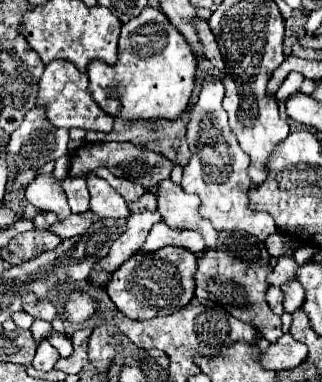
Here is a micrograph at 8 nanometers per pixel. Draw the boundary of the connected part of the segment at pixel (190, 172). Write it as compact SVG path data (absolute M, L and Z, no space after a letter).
M215 72L203 74L203 88L199 94L197 104L189 110L189 124L187 124L187 144L191 150L191 160L183 168L183 190L193 192L201 198L201 216L207 218L217 232L245 232L265 240L273 234L275 222L265 212L253 212L247 206L247 192L251 186L247 168L249 156L239 148L235 134L227 124L227 112L223 110L221 102L225 96L223 82L217 78Z

